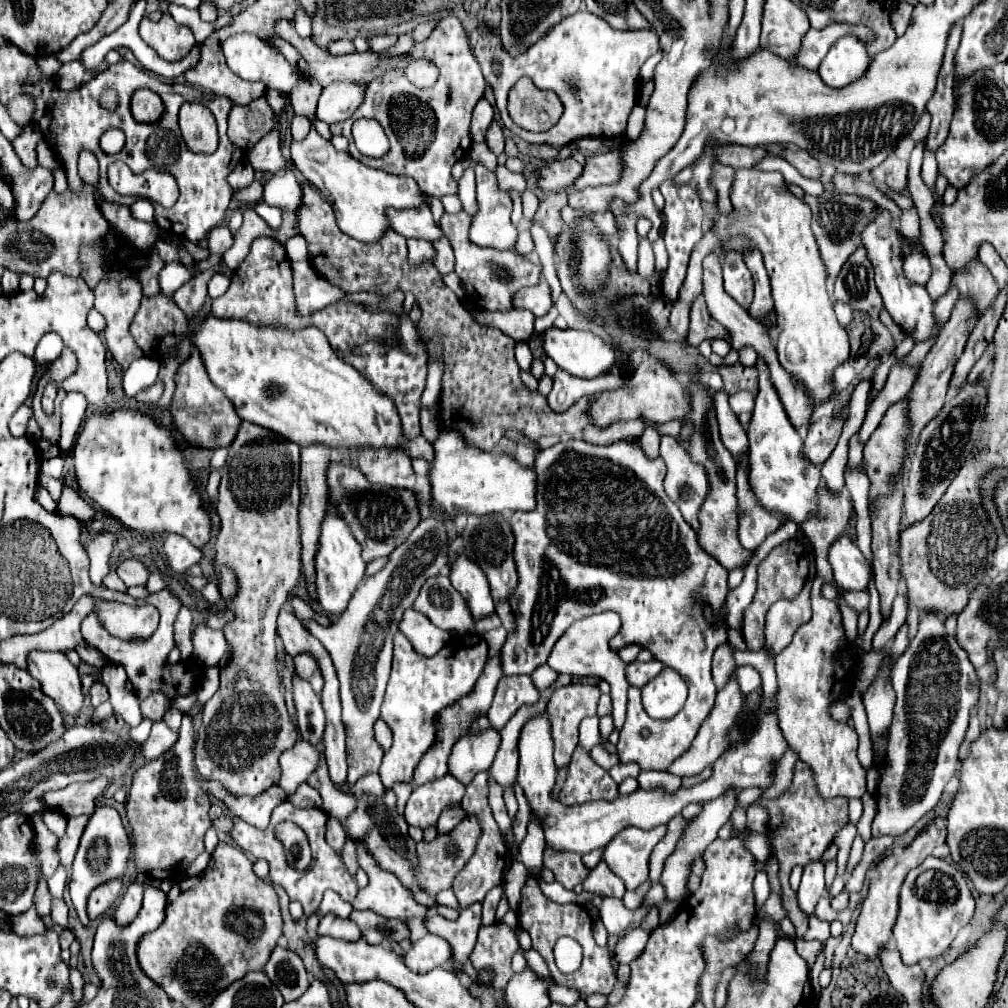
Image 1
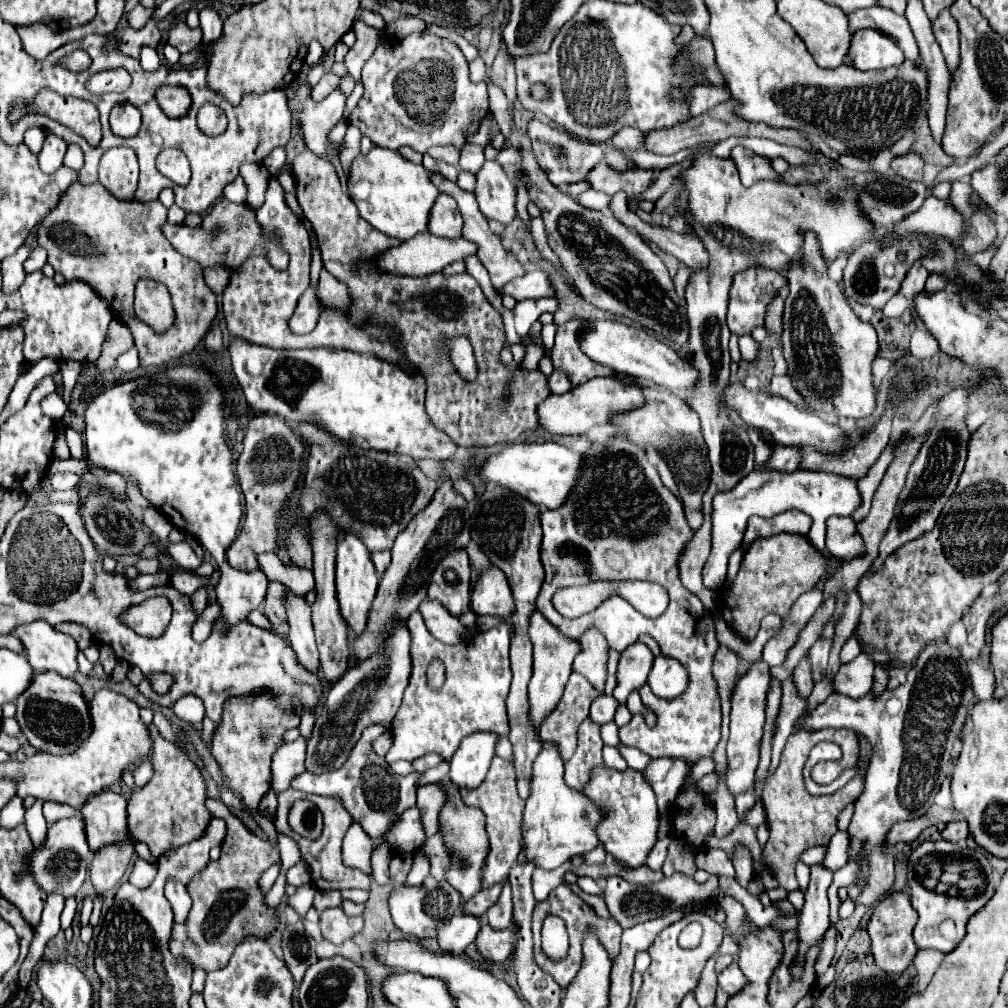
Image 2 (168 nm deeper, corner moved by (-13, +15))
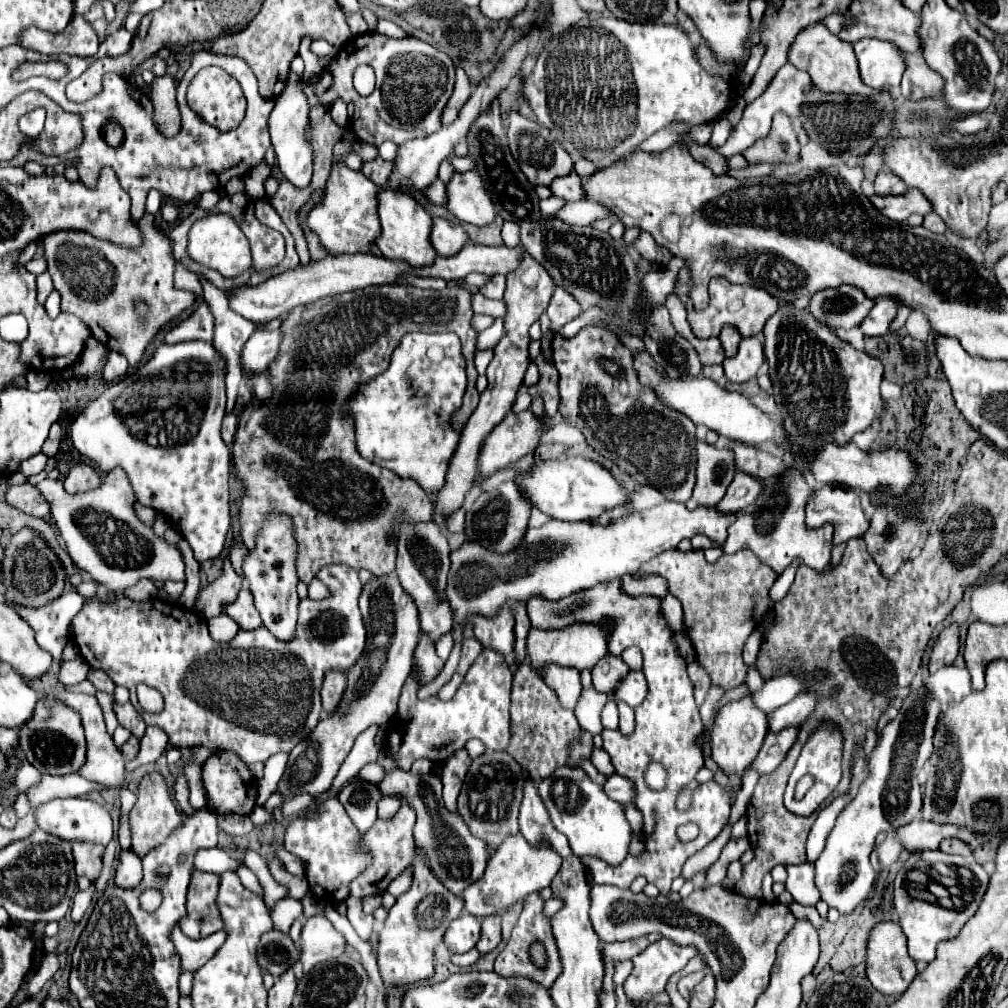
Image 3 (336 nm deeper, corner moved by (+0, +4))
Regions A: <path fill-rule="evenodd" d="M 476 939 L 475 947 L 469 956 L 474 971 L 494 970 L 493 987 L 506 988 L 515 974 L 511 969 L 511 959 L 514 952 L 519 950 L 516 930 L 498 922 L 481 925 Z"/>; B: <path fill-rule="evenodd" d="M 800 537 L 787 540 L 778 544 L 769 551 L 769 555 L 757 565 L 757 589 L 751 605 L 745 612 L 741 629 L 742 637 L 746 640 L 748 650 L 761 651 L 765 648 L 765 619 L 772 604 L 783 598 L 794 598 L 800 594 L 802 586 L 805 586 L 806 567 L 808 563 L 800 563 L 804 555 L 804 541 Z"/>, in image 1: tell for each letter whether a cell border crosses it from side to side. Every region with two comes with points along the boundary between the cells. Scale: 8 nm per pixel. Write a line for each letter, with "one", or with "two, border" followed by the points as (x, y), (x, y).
A: one
B: one

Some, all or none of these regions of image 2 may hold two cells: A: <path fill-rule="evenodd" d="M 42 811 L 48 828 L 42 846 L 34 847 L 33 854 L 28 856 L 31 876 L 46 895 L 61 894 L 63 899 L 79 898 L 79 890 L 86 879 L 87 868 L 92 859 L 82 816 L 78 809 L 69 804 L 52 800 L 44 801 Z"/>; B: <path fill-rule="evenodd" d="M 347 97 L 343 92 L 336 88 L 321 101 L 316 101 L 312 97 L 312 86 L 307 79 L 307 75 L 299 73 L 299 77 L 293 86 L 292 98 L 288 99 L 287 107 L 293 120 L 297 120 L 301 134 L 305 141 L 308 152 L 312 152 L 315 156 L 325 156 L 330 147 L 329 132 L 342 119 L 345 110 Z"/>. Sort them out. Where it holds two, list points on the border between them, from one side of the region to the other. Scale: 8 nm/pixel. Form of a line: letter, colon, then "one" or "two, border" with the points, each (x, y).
A: two, border (77, 813), (62, 818), (48, 825)
B: one

